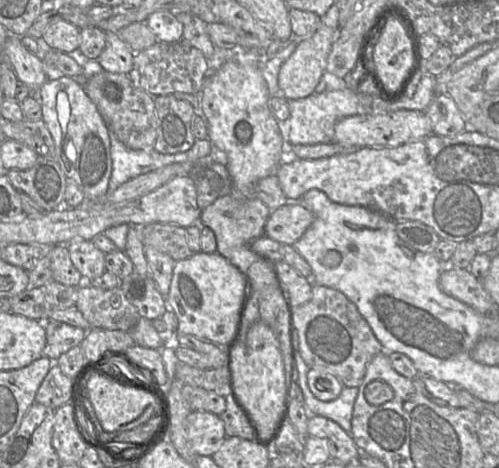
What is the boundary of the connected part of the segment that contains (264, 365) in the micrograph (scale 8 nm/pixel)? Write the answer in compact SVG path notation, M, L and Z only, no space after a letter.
M255 322L245 336L241 335L231 360L235 394L251 417L259 440L266 444L281 418L286 400L285 369L279 341L266 323Z

